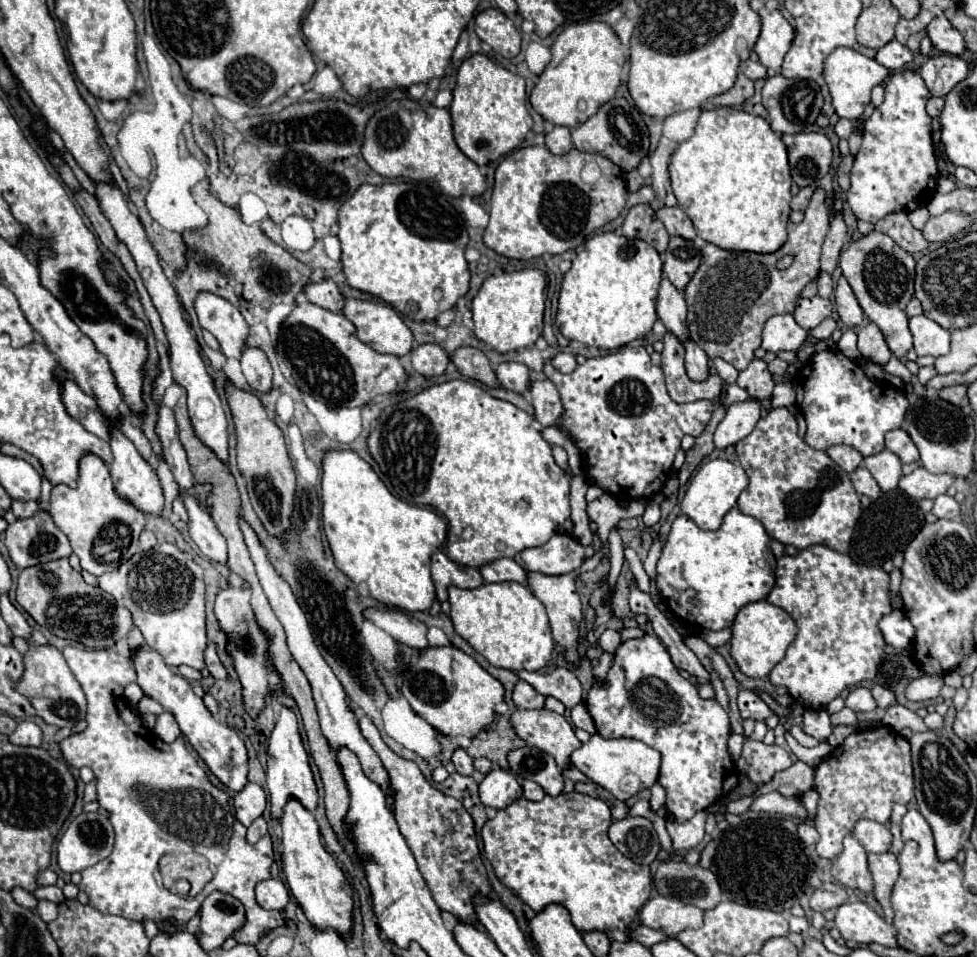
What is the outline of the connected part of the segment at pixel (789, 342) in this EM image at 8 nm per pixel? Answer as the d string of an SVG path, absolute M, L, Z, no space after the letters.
M779 314L765 322L761 348L775 354L781 350L797 352L807 342L807 336L807 330L795 322L793 314Z

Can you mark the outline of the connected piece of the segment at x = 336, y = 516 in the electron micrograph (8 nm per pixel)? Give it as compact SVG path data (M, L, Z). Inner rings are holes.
M339 450L339 452L327 452L325 454L325 460L323 460L323 478L321 478L321 488L323 488L323 494L321 494L321 500L323 500L323 530L327 534L327 540L329 540L329 546L331 546L331 552L333 552L333 558L335 558L335 564L341 572L349 574L349 578L353 578L355 584L367 584L369 588L369 594L381 602L383 606L393 606L397 610L405 610L405 612L425 612L431 608L431 604L435 602L437 594L435 594L435 586L433 586L433 580L431 580L431 570L429 570L429 558L433 556L433 550L439 550L441 544L445 542L447 538L447 524L445 520L435 514L431 508L421 508L421 506L413 506L413 504L407 504L399 498L395 498L387 486L379 480L379 476L373 472L373 468L361 460L355 452L351 450Z

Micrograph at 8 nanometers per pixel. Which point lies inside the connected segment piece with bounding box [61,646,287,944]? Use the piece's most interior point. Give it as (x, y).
(160, 800)

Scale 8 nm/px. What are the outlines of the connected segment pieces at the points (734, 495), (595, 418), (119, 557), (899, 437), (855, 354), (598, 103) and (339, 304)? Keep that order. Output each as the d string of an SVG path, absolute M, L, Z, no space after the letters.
M717 458L717 460L709 460L705 462L699 472L693 476L685 498L681 502L681 510L683 514L687 514L701 530L717 530L723 522L723 516L735 508L739 494L745 490L745 486L749 484L749 478L745 474L745 470L729 460Z
M643 344L623 346L605 356L589 358L571 374L561 374L551 366L551 362L545 364L543 372L561 394L561 402L565 408L561 432L571 434L577 448L587 456L587 472L595 480L595 484L601 486L607 494L613 494L621 500L651 498L655 492L659 492L671 474L671 464L681 446L681 438L685 434L699 436L705 430L715 408L713 402L705 400L697 400L691 404L673 402L665 390L663 370L651 364Z
M85 454L79 460L77 486L57 484L51 490L49 514L55 524L65 532L73 552L79 556L83 570L93 576L115 570L123 560L129 560L139 546L139 534L145 526L145 514L129 500L121 498L111 482L109 466L95 454Z
M901 428L887 432L887 436L885 436L885 448L889 448L891 452L895 452L901 458L903 464L909 464L909 462L917 462L919 460L917 446L913 446L913 440Z
M847 330L847 332L843 332L841 340L837 342L837 348L839 348L839 352L845 354L849 360L857 360L857 358L861 358L861 352L857 350L857 334L855 334L855 330Z
M581 22L563 28L551 46L553 58L531 90L531 106L551 124L577 128L609 102L619 84L625 64L625 46L605 22Z
M321 280L321 282L309 282L305 286L305 296L309 302L331 310L331 312L343 312L345 296L339 292L337 284L333 280Z

